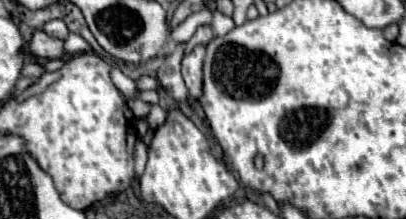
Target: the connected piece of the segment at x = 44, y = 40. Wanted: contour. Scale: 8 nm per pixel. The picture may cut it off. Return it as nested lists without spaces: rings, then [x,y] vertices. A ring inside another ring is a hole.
[[[37,30],[35,36],[29,42],[29,52],[33,52],[39,58],[63,58],[65,56],[65,48],[61,40],[55,40],[53,36],[47,36],[43,30]]]

